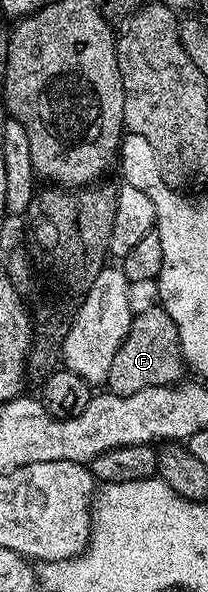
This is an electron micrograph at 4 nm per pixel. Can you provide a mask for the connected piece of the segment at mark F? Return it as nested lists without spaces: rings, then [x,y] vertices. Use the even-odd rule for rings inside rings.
[[[156,306],[133,316],[129,334],[123,339],[121,350],[117,350],[113,357],[113,366],[109,366],[105,384],[117,395],[128,396],[137,394],[137,390],[180,383],[184,379],[183,372],[185,365],[177,326],[164,308]]]

